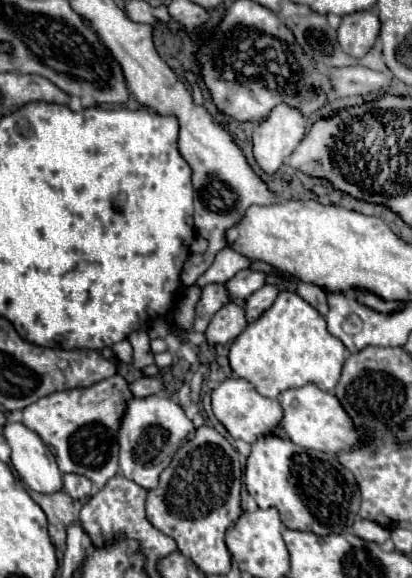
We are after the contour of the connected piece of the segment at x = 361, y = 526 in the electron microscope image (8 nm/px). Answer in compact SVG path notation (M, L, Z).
M357 519L353 523L353 535L365 539L365 541L371 541L371 543L385 543L389 539L389 529L381 527L379 523L375 521L367 521L367 519Z

